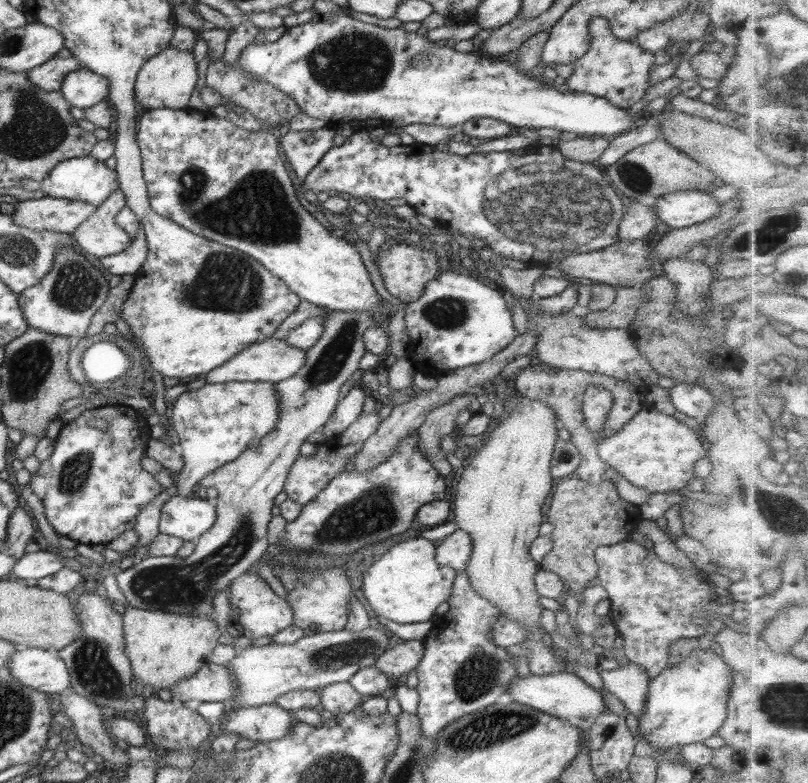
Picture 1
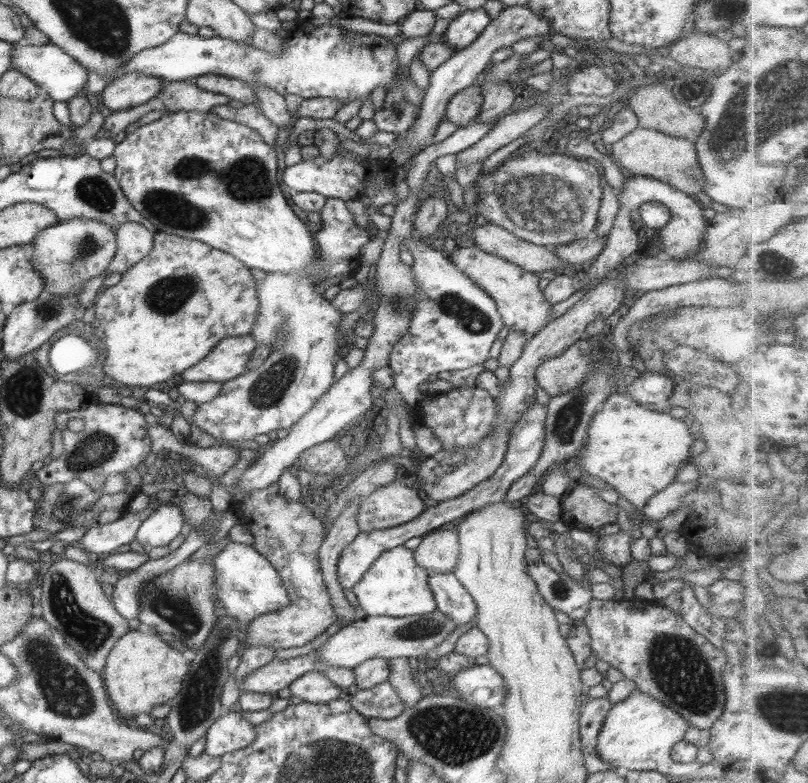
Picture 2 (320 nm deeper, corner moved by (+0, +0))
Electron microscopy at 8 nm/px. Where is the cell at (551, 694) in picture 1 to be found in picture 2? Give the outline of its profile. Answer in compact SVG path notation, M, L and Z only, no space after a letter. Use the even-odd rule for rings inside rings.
M476 665L457 672L451 678L451 686L455 688L454 695L460 700L495 710L499 710L507 691L500 673L489 665Z

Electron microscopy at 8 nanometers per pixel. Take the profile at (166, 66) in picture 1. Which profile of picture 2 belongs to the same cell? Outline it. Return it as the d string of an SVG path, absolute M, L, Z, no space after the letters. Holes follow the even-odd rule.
M124 73L114 78L102 91L101 108L105 112L122 111L154 100L164 90L164 80L143 73Z

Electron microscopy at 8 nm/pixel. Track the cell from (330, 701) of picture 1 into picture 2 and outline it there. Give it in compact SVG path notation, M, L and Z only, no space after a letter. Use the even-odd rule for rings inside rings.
M320 671L304 673L288 685L288 690L290 690L291 696L296 696L296 698L312 704L324 704L346 697L348 694L328 680Z

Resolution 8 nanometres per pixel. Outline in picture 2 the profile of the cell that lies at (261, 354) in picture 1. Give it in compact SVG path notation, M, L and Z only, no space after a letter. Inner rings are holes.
M250 334L231 336L218 344L194 366L187 368L175 379L178 382L234 382L246 370L247 360L257 347Z

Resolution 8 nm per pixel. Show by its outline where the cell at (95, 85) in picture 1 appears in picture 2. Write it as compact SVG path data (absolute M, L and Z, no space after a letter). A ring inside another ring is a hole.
M51 43L41 46L17 44L12 50L12 69L24 74L58 102L68 102L76 98L78 92L82 92L88 84L88 70Z

